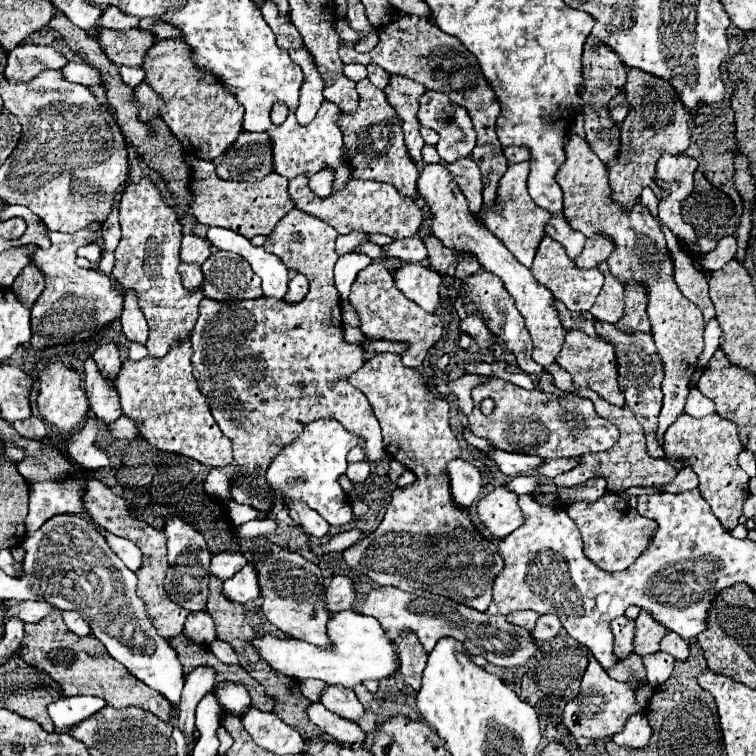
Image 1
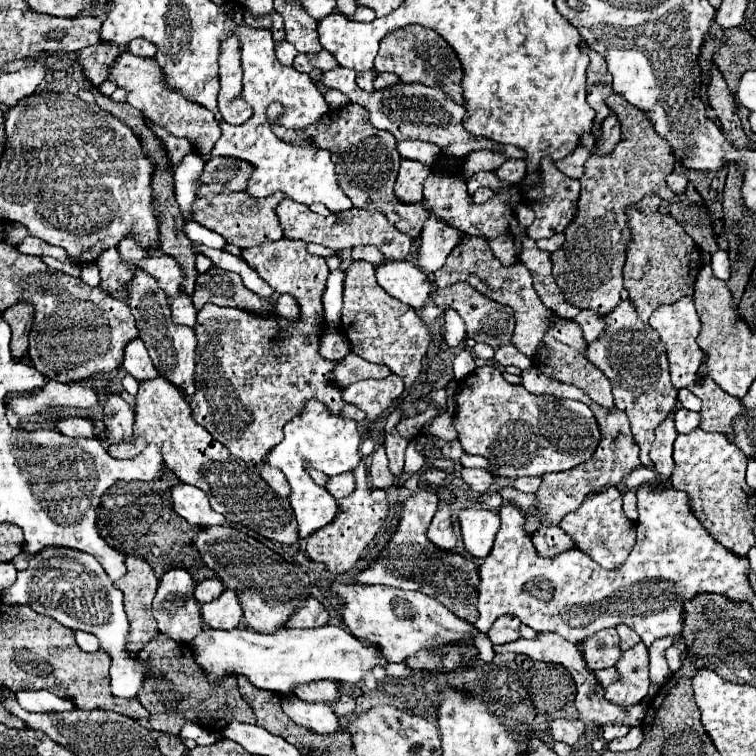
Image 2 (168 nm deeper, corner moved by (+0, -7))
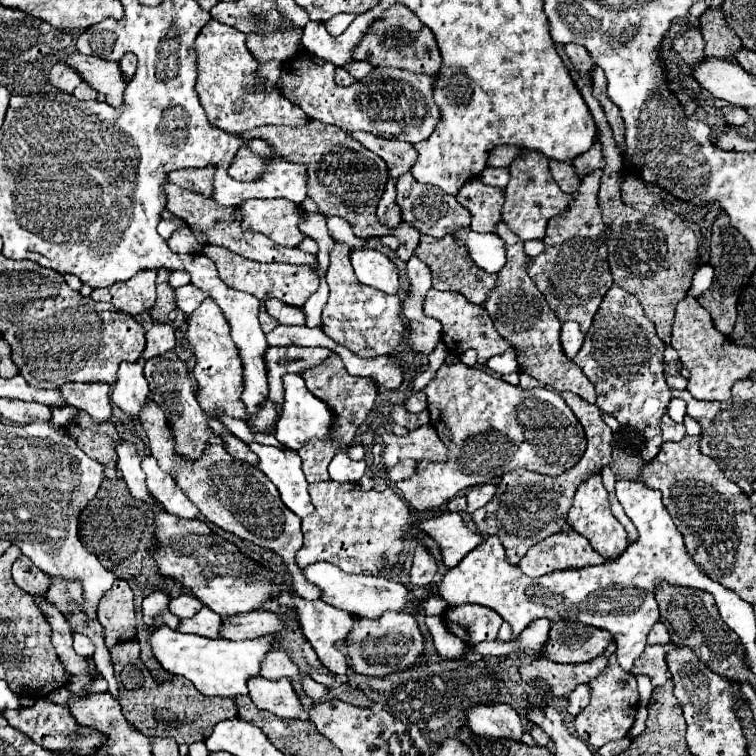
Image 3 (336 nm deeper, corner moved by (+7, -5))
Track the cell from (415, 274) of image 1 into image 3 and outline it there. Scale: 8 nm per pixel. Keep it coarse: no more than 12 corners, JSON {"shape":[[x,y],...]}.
{"shape":[[353,249],[361,283],[395,295],[401,287],[395,263],[375,249]]}

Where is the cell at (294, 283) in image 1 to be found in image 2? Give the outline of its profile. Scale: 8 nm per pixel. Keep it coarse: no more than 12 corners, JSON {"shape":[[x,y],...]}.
{"shape":[[280,295],[276,315],[298,321],[300,307],[290,295]]}

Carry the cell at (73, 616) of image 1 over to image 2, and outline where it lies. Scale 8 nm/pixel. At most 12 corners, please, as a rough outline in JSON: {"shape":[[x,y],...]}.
{"shape":[[76,631],[76,643],[82,651],[94,653],[100,649],[96,635]]}

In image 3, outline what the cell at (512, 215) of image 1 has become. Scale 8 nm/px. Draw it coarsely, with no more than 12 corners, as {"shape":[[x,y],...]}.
{"shape":[[397,181],[403,219],[423,235],[443,237],[471,227],[453,195],[421,185]]}

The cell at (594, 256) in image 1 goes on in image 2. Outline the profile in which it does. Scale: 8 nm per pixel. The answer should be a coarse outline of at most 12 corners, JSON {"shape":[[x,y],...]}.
{"shape":[[620,95],[608,157],[595,137],[576,217],[550,255],[578,309],[608,315],[622,287],[626,207],[674,195],[670,145]]}

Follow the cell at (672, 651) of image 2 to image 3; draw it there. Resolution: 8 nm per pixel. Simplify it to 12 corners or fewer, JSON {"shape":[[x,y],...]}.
{"shape":[[647,645],[633,673],[649,675],[653,687],[669,679],[663,645]]}

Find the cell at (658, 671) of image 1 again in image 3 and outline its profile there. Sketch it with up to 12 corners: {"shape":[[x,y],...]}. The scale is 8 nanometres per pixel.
{"shape":[[661,621],[651,629],[647,643],[671,643],[669,631]]}

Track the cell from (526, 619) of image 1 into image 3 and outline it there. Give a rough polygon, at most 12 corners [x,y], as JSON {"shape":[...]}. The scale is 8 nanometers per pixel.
{"shape":[[479,605],[451,607],[443,621],[467,645],[497,639],[503,617]]}

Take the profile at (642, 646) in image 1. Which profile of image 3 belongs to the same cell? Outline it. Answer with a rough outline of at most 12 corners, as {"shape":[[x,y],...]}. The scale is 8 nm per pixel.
{"shape":[[615,653],[591,701],[575,717],[593,749],[621,739],[633,725],[637,681]]}

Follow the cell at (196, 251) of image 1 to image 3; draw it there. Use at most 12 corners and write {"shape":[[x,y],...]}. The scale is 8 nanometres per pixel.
{"shape":[[145,269],[131,281],[93,289],[129,315],[155,303],[155,271]]}

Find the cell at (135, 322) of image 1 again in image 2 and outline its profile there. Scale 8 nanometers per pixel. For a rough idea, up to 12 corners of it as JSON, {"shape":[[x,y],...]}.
{"shape":[[140,339],[126,345],[122,367],[138,383],[158,377]]}

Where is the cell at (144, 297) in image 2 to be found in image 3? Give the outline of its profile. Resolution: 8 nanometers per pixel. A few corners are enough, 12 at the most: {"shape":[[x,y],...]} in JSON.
{"shape":[[171,349],[145,361],[151,397],[167,413],[175,451],[201,457],[207,417]]}

